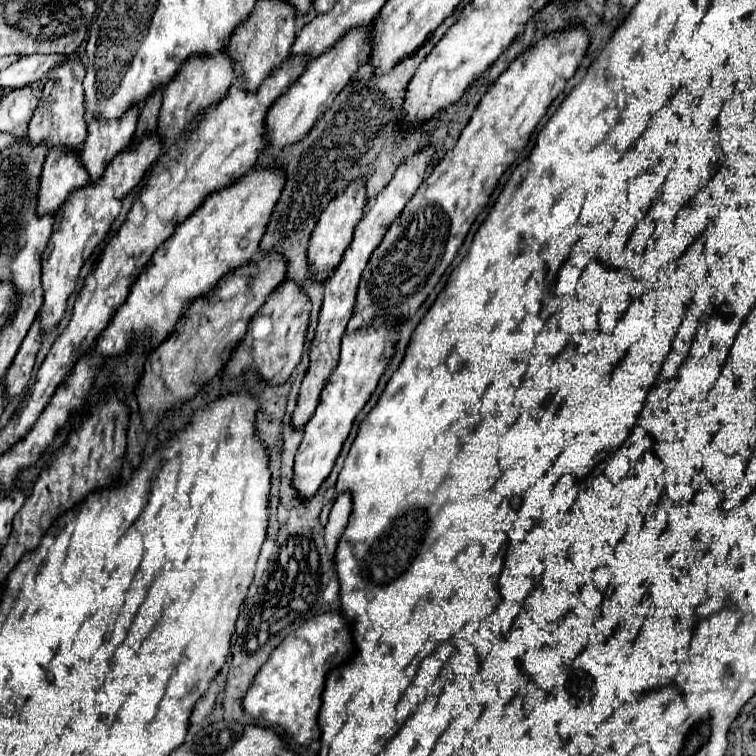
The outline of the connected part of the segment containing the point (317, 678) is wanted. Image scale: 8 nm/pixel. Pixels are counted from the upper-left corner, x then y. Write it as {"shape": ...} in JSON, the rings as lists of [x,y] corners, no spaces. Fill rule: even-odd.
{"shape":[[[320,614],[308,620],[302,628],[288,634],[272,652],[264,668],[260,668],[248,696],[244,696],[244,714],[278,724],[298,744],[308,744],[318,738],[318,710],[326,672],[352,656],[350,624],[340,614]]]}

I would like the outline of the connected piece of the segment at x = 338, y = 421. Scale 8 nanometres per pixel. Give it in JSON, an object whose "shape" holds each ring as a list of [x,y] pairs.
{"shape":[[[370,328],[370,330],[358,330],[354,334],[344,334],[342,348],[340,348],[340,360],[338,366],[332,370],[332,376],[324,382],[320,404],[312,416],[312,420],[304,428],[304,438],[300,442],[300,448],[296,452],[294,462],[294,476],[292,476],[292,488],[296,490],[296,496],[300,500],[308,500],[308,496],[314,496],[324,482],[324,478],[330,474],[344,440],[350,434],[352,422],[356,414],[364,408],[370,394],[374,392],[380,376],[386,370],[386,364],[392,356],[392,348],[396,342],[398,330],[396,328]]]}

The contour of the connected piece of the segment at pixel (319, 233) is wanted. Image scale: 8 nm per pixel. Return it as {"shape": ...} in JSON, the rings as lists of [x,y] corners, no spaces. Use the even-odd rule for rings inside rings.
{"shape":[[[352,180],[348,184],[348,188],[344,190],[342,196],[336,196],[328,208],[322,212],[312,236],[310,236],[310,242],[308,242],[308,270],[310,274],[314,276],[314,280],[322,282],[326,280],[334,268],[340,264],[342,260],[342,254],[344,250],[348,248],[350,240],[352,240],[352,232],[354,232],[354,226],[358,224],[358,220],[362,218],[364,214],[364,208],[366,208],[366,190],[364,190],[364,180]]]}

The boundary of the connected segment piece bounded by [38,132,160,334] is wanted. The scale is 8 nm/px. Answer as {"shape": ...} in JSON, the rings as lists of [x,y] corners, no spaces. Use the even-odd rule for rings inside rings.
{"shape":[[[156,132],[142,138],[142,142],[134,148],[128,146],[124,152],[120,152],[106,168],[104,176],[96,184],[88,184],[74,192],[62,210],[56,216],[56,224],[50,236],[50,242],[42,254],[42,288],[44,288],[44,304],[38,312],[40,328],[44,334],[52,334],[58,322],[64,318],[68,298],[76,288],[78,274],[94,248],[106,238],[112,222],[120,214],[122,200],[126,194],[142,180],[146,168],[160,156],[160,142],[156,140]]]}

